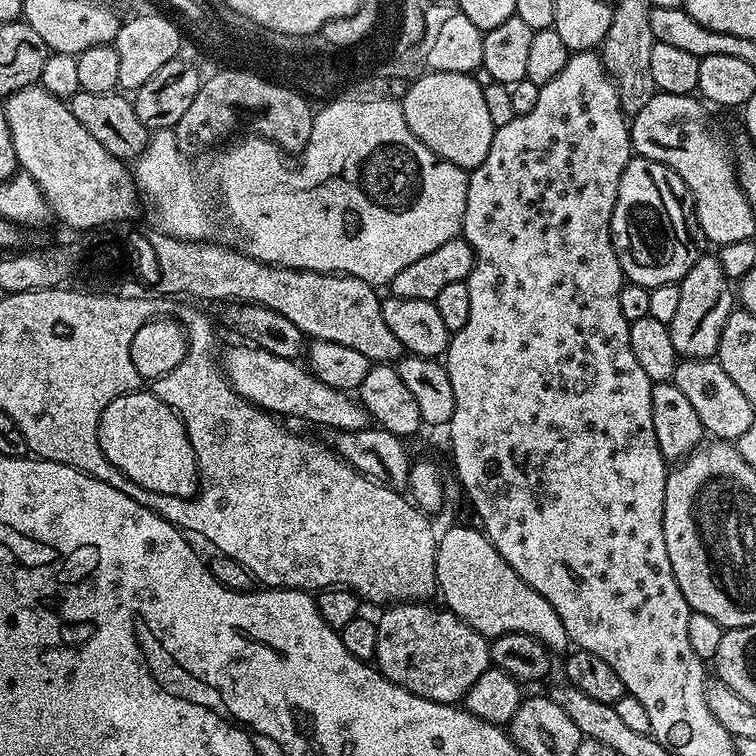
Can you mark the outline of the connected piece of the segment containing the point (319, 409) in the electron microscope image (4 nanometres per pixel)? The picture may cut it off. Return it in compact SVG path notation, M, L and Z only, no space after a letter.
M240 342L237 348L229 350L226 377L240 397L277 417L293 416L338 432L357 432L369 427L369 414L355 395L326 386L303 363L278 358L278 354L270 354L251 343Z

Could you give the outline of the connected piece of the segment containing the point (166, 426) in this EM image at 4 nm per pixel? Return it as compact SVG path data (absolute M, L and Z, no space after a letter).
M131 390L119 395L103 410L97 432L102 454L132 484L184 499L192 499L199 492L196 451L184 421L157 393Z

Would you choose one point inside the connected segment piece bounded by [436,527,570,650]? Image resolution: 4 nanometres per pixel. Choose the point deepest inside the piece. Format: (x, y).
(476, 583)

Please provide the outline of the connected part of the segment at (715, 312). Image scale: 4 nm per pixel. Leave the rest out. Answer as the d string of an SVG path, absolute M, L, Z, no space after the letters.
M704 254L678 283L677 312L668 324L670 340L677 355L683 359L711 359L717 350L721 330L736 302L733 287L732 290L730 288L731 281L719 259L715 255Z

